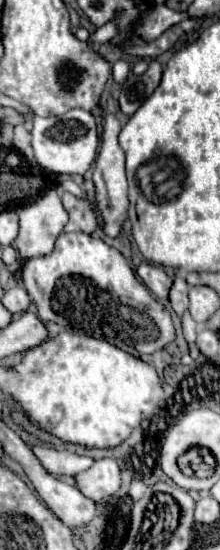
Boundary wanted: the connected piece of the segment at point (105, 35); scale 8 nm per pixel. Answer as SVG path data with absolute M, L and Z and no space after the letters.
M108 21L106 25L98 27L98 29L90 35L90 43L92 43L94 49L98 49L100 43L110 41L110 39L114 39L116 35L118 35L118 27L116 27L116 23L114 23L114 21Z

